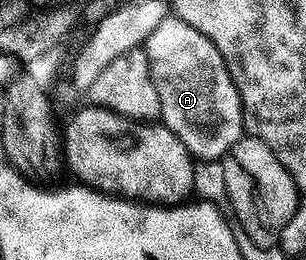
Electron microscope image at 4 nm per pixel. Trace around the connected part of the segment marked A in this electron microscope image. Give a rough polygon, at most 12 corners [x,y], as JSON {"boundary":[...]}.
{"boundary":[[167,17],[143,43],[160,119],[193,160],[245,134],[222,53]]}

